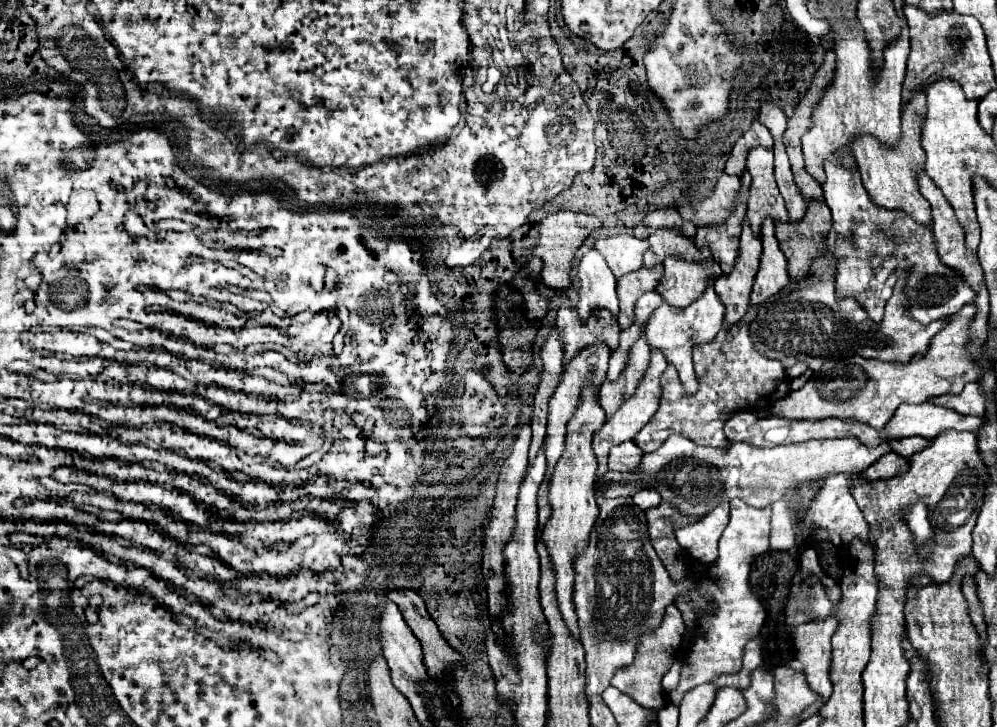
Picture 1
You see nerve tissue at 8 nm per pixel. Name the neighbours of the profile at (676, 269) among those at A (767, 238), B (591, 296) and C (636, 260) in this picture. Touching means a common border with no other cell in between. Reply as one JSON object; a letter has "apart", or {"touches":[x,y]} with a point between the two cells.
{"A":"apart","B":"apart","C":"apart"}

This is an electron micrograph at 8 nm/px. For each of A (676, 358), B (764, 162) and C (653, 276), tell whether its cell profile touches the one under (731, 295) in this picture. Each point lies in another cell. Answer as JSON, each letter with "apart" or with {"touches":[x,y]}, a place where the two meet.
{"A":{"touches":[719,299]},"B":{"touches":[751,229]},"C":"apart"}

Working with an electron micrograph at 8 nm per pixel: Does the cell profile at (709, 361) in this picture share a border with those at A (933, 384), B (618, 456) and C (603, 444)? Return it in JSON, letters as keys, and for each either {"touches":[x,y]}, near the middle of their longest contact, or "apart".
{"A":{"touches":[779,399]},"B":{"touches":[638,446]},"C":{"touches":[658,404]}}

